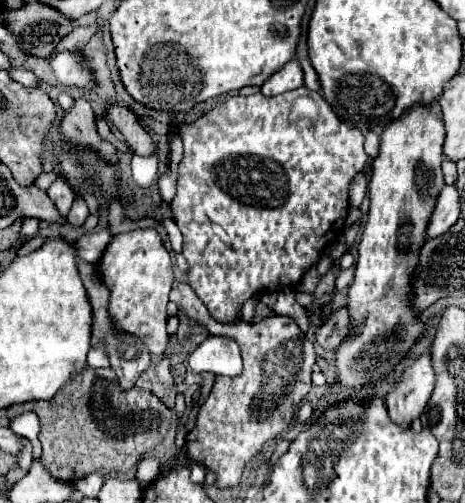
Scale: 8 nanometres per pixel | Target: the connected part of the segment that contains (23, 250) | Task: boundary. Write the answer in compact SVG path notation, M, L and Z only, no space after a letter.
M36 235L16 251L16 257L25 256L40 248L48 237Z

